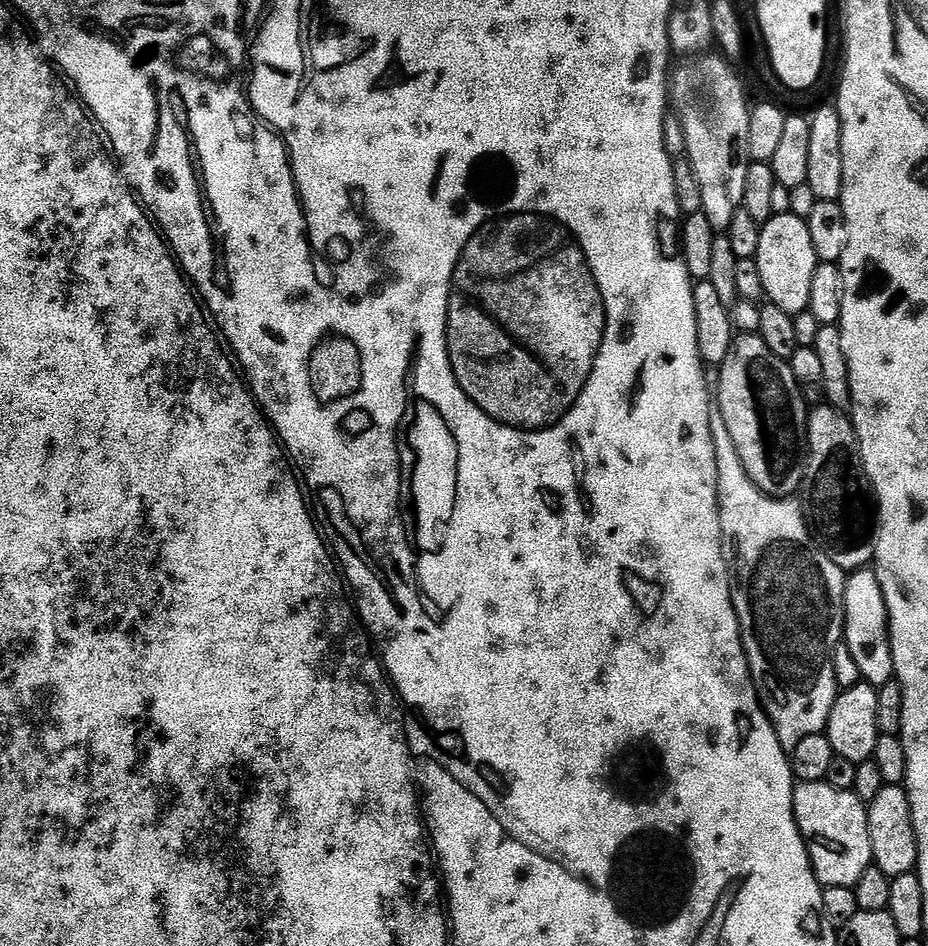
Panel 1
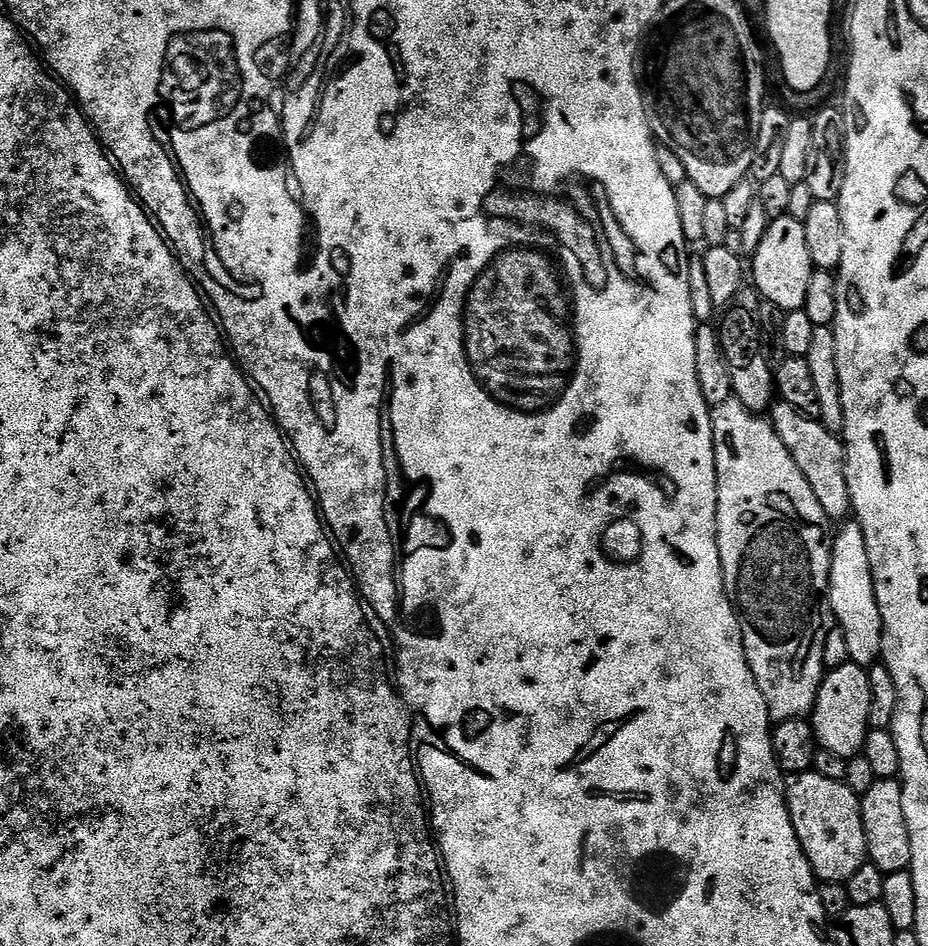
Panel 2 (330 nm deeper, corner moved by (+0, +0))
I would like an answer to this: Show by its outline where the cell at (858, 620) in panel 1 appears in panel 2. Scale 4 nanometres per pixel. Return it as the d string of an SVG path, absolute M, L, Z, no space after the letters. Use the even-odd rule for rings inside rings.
M848 523L843 525L845 528L837 536L835 533L832 540L832 565L826 585L826 599L832 607L835 623L845 635L849 661L859 668L871 669L882 656L884 623L876 601L870 558L866 554L866 538L859 524Z

